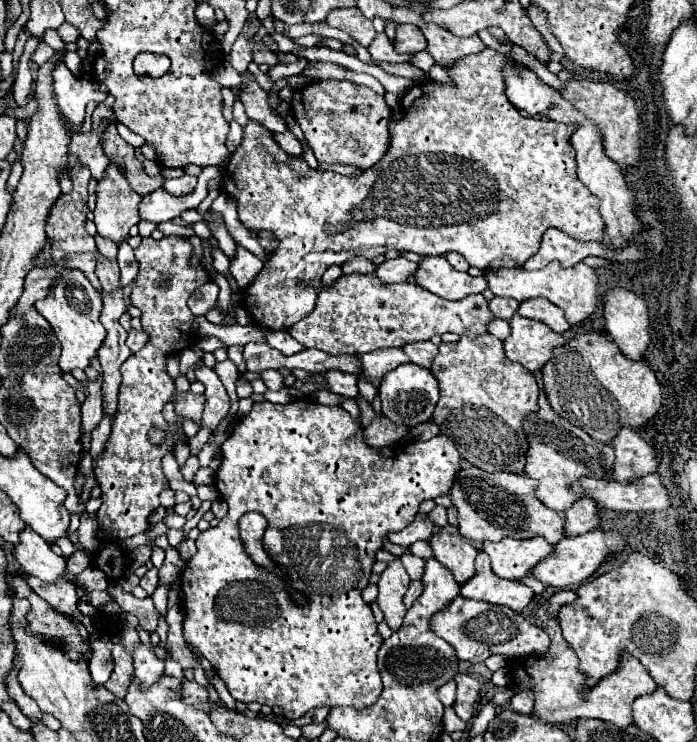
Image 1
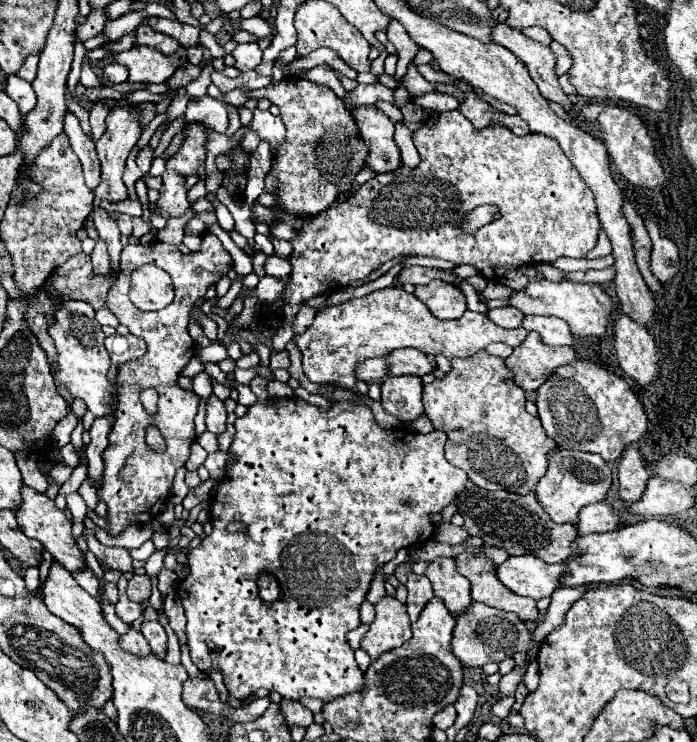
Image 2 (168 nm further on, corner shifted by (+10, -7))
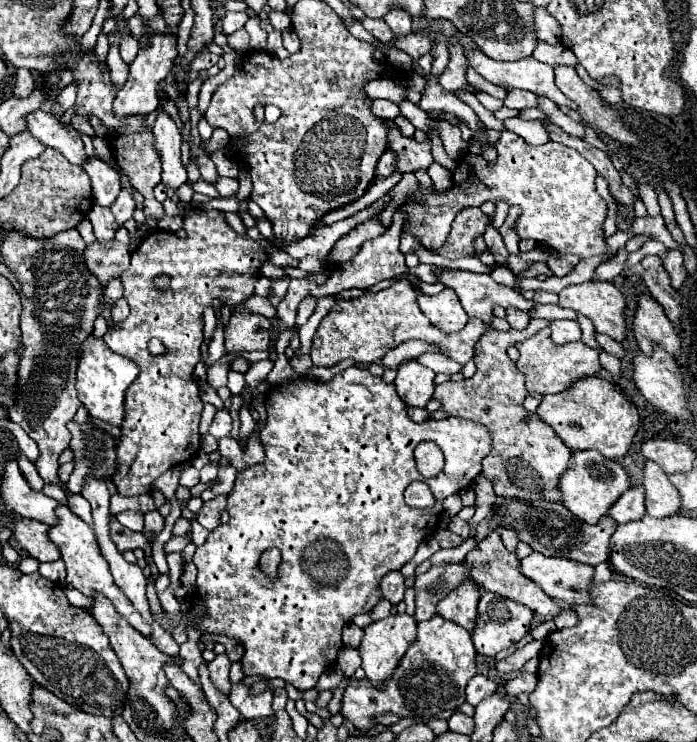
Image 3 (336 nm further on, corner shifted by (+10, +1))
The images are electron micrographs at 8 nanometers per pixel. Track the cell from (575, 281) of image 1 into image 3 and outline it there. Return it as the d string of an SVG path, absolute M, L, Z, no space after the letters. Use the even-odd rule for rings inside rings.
M588 280L584 284L566 286L560 292L558 306L572 308L592 320L596 332L608 334L616 342L622 342L626 336L624 308L626 300L622 292L604 280Z

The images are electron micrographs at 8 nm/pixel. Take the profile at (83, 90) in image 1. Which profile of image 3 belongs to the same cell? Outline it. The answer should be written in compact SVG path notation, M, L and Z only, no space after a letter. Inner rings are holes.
M86 158L82 162L82 168L92 180L92 194L96 204L108 206L116 196L120 194L120 176L116 170L112 170L106 162L100 158Z

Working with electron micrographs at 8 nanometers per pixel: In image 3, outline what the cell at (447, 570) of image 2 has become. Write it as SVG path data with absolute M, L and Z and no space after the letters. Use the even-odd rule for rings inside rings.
M464 578L446 598L442 598L436 606L438 614L446 620L452 620L466 628L468 632L476 626L476 606L478 606L480 590L470 578Z

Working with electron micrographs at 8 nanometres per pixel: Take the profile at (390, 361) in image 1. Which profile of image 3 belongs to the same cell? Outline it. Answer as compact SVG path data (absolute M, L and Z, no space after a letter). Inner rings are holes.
M424 352L416 358L416 362L434 370L434 372L444 372L444 374L456 374L462 368L462 364L456 364L454 360L448 360L448 356L440 354L440 352Z

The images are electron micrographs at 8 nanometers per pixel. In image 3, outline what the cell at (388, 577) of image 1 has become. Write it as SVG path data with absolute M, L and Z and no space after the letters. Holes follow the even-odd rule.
M388 614L386 618L370 624L364 628L364 638L358 648L360 658L362 658L362 668L366 672L366 678L374 686L382 686L382 680L386 680L392 674L392 668L400 662L400 656L408 650L408 644L416 638L416 622L408 614Z

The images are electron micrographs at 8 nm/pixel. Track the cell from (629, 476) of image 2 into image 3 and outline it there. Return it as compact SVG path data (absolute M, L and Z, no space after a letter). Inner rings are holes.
M644 460L642 466L642 486L644 486L644 504L646 514L654 518L666 518L680 514L680 496L676 488L668 482L668 476L662 468L650 460Z

